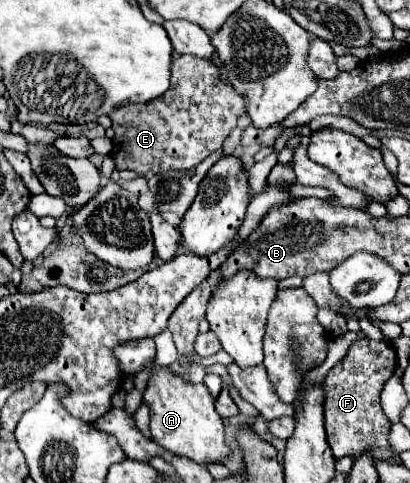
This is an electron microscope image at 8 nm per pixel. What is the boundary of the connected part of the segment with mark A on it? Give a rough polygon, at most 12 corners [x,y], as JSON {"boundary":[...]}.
{"boundary":[[168,368],[144,392],[152,438],[202,466],[232,454],[214,396]]}

